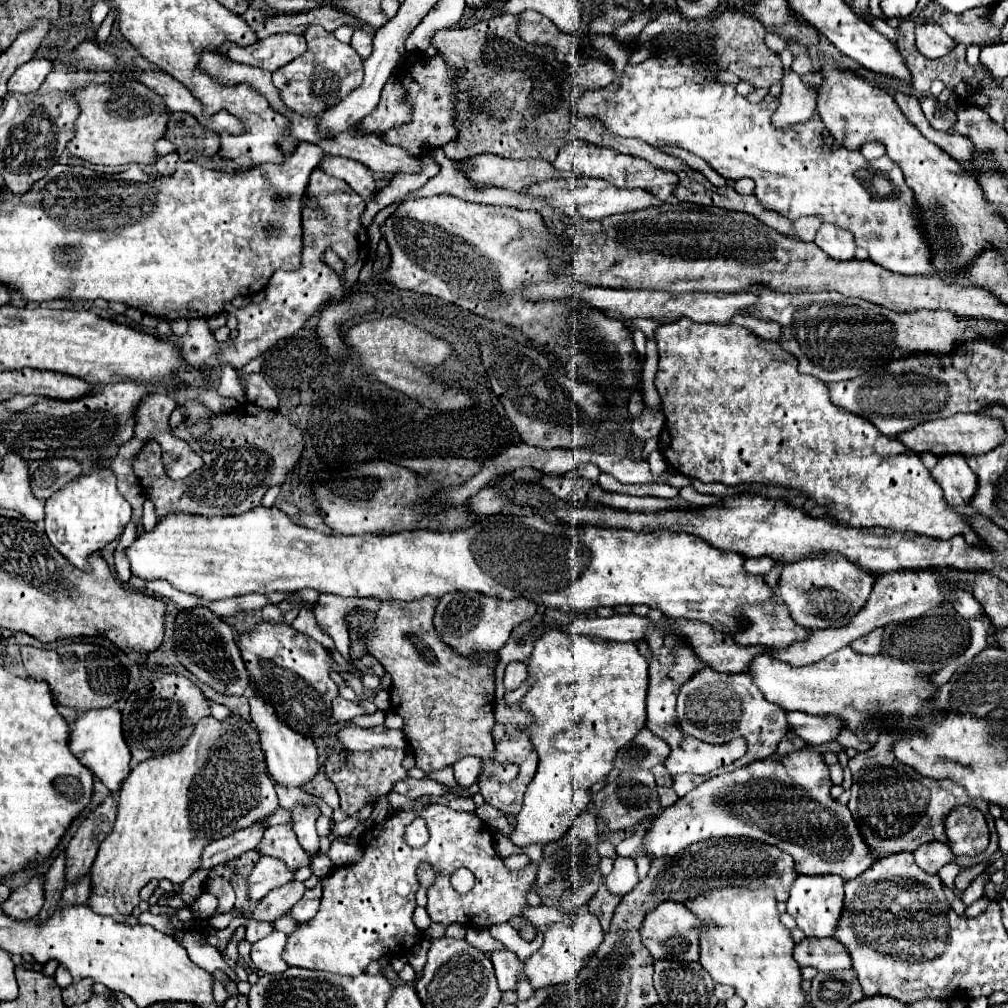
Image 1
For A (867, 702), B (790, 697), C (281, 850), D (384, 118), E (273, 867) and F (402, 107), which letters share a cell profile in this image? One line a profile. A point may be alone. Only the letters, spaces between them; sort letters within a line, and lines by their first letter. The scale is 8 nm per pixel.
A B
C
D F
E

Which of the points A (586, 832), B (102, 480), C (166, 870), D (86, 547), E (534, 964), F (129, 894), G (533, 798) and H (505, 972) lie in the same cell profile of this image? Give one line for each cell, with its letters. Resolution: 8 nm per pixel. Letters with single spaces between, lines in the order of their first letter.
A
B D
C F
E
G
H

